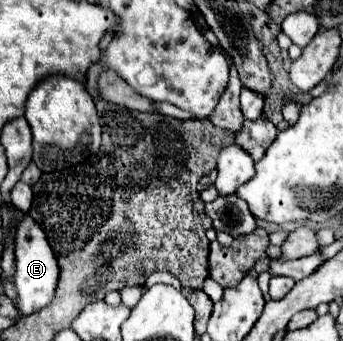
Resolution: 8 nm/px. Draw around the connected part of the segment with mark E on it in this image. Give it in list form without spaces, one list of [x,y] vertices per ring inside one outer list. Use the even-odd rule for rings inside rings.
[[[26,213],[22,221],[18,223],[18,233],[16,233],[16,289],[18,289],[18,311],[22,315],[30,315],[34,311],[40,311],[46,307],[56,291],[60,267],[58,259],[40,229],[40,225]]]

